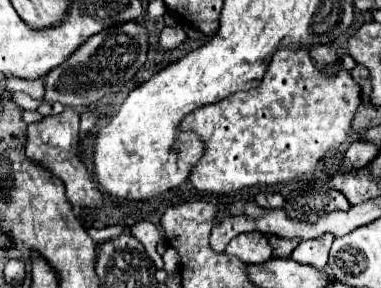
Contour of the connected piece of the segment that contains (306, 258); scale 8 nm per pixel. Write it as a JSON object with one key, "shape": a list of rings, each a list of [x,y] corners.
{"shape":[[[326,233],[326,235],[320,235],[316,239],[310,239],[310,241],[302,241],[296,249],[294,249],[294,255],[290,255],[296,263],[302,263],[302,265],[312,265],[316,269],[324,269],[326,267],[326,261],[328,261],[328,251],[330,251],[330,245],[336,237]]]}

